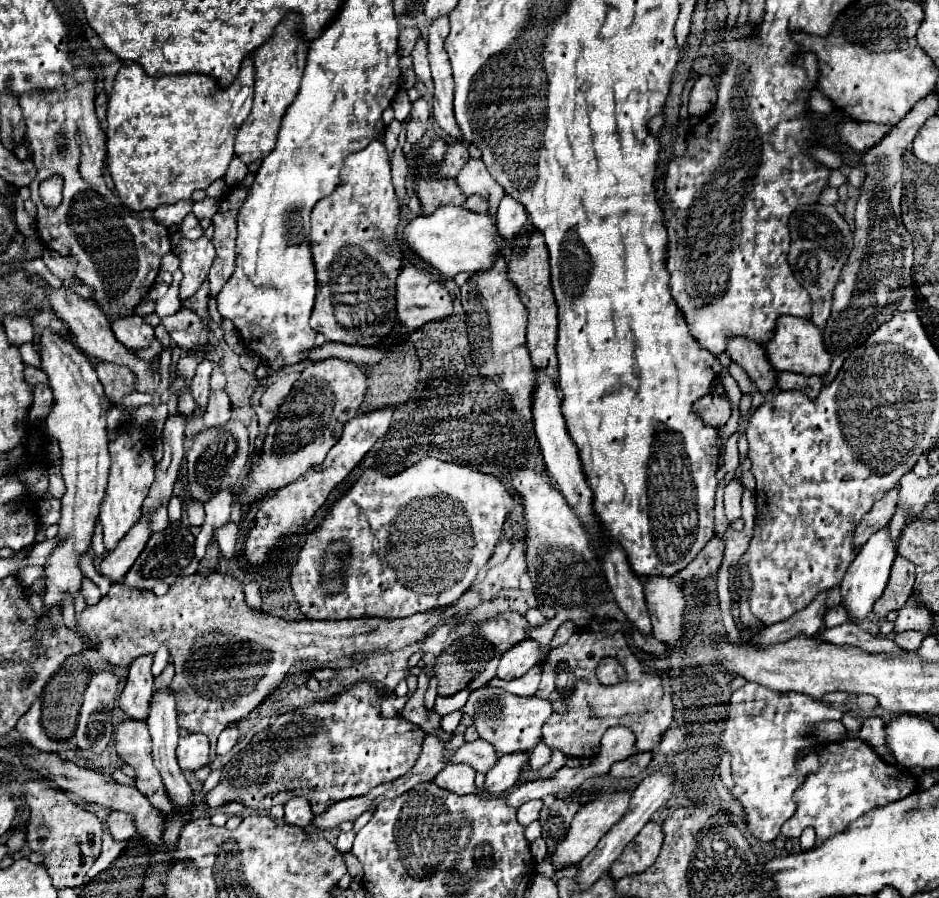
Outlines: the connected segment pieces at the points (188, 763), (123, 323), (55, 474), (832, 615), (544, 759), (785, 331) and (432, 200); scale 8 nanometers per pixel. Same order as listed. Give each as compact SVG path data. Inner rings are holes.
M192 733L178 741L176 755L178 755L180 769L196 771L210 763L210 743L208 743L206 735Z
M128 315L122 319L114 319L112 331L114 331L116 339L132 351L140 349L140 347L148 347L154 339L154 329L150 325L146 325L140 315Z
M60 463L58 465L50 465L50 487L48 487L48 493L54 497L54 499L62 499L62 495L66 493L66 487L64 487L64 479L62 479L62 473L60 473Z
M838 605L838 607L826 611L826 615L824 615L824 625L826 625L826 627L836 627L836 625L840 625L840 623L846 623L846 621L848 621L846 617L848 617L848 615L846 615L846 609Z
M538 743L538 745L532 749L530 769L532 769L532 771L540 771L548 761L550 761L550 749L548 749L544 743Z
M790 315L778 317L772 337L764 343L764 349L772 367L778 371L792 371L802 375L824 375L830 367L830 355L824 349L820 329L812 321L802 317L790 317Z
M434 137L430 147L418 149L416 159L416 175L412 183L412 191L418 195L422 213L430 215L442 205L462 205L464 193L460 191L456 179L442 179L438 175L438 167L446 157L448 143L442 137Z

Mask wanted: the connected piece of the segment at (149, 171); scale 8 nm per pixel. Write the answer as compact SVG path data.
M250 57L242 61L238 77L226 87L202 73L150 77L136 63L124 63L116 75L106 117L108 171L124 205L132 211L144 211L156 209L162 203L190 201L196 189L208 189L212 181L224 177L234 157L234 137L238 127L252 109L254 82L254 63Z

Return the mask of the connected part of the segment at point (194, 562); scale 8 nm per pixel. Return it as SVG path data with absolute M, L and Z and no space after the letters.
M184 519L170 521L170 525L168 525L166 531L152 533L150 539L148 539L148 543L146 543L146 547L144 547L144 551L140 553L140 557L136 559L136 563L130 567L130 571L124 575L122 585L150 591L160 581L172 585L178 577L186 577L186 575L196 573L200 561L194 555L194 535L188 531L188 527L184 523L186 523Z

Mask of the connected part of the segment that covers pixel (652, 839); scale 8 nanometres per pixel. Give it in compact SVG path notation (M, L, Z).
M650 821L642 827L642 831L626 845L626 849L622 851L622 855L614 861L614 865L610 867L610 877L614 881L632 875L632 873L640 873L646 871L658 857L660 847L662 847L662 829L658 823Z

